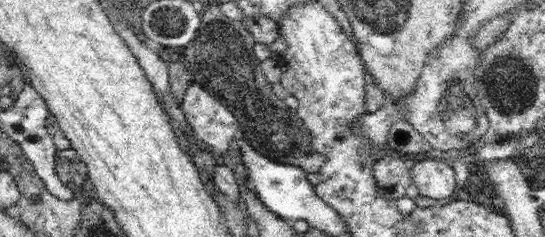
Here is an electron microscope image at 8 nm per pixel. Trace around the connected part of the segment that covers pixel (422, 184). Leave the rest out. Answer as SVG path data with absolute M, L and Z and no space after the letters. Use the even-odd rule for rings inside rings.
M432 158L416 162L410 171L410 179L422 197L453 199L458 191L454 173L451 162Z

